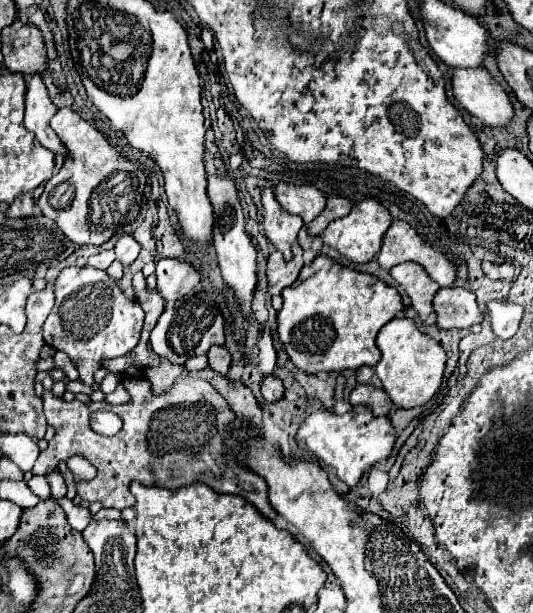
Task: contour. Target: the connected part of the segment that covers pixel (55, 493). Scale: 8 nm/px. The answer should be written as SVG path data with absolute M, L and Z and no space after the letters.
M52 470L52 472L46 476L46 480L48 480L50 488L52 488L52 498L54 498L54 500L66 496L66 482L64 482L64 478L62 478L60 472Z

